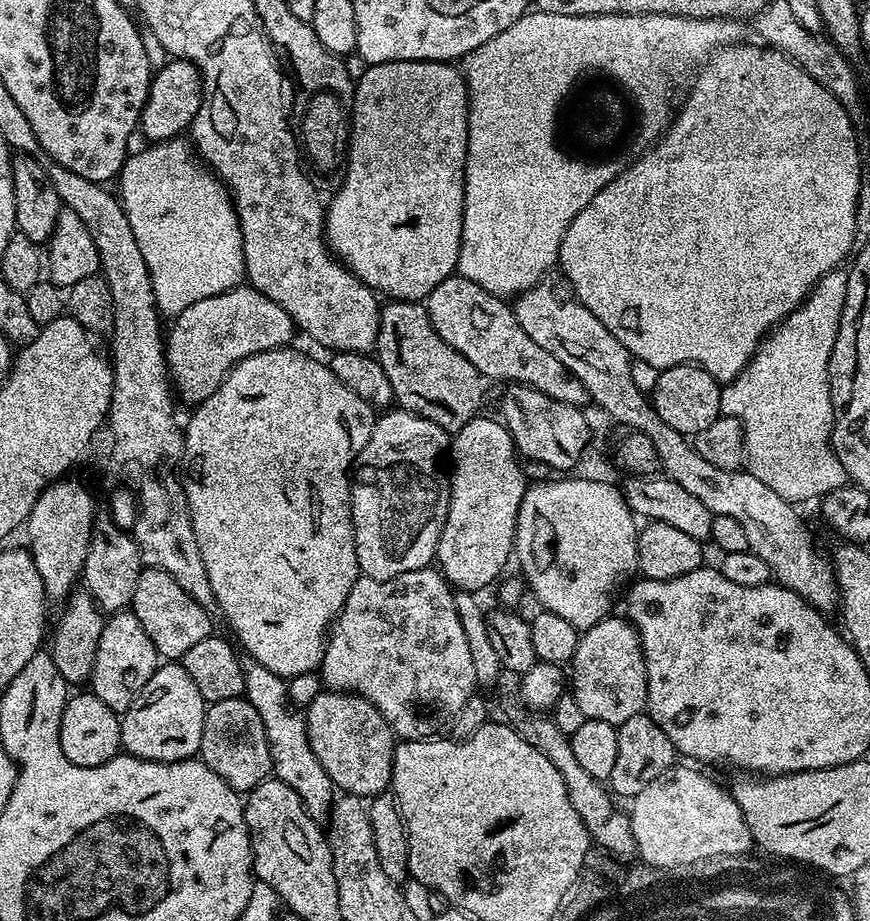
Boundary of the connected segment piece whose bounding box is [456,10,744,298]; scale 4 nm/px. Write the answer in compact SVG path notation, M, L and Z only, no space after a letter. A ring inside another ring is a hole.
M539 10L525 12L514 26L506 26L502 34L494 34L490 42L482 42L474 51L469 52L462 60L464 80L468 84L468 153L464 171L464 213L462 214L462 242L456 263L456 272L462 278L482 286L490 294L501 298L515 298L520 293L530 290L545 274L557 267L560 258L560 247L570 222L622 170L619 156L623 146L624 127L628 124L628 104L620 93L620 88L608 76L613 76L634 99L640 103L640 133L636 140L641 149L647 150L668 131L674 119L674 113L682 100L679 88L687 89L693 83L698 69L711 57L712 53L737 43L744 32L739 19L695 20L685 16L667 16L666 14L642 14L641 16L623 16L622 14L602 14L601 16L571 16L570 14L550 14Z

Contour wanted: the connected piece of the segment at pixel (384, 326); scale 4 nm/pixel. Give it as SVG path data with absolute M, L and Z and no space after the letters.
M392 300L381 307L374 355L382 370L386 370L395 403L403 411L426 418L434 422L434 426L442 426L442 430L449 434L462 430L466 422L481 415L485 377L470 366L454 346L442 342L423 303Z

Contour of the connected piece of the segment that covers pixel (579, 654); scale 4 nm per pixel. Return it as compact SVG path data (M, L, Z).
M609 614L594 626L583 629L570 661L570 695L578 702L586 720L619 726L626 718L634 718L645 711L648 683L640 635L631 620L616 615Z

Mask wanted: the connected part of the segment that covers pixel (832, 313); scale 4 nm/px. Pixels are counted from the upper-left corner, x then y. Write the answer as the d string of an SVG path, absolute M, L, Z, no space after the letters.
M843 267L824 275L812 287L812 293L764 337L742 374L720 390L721 413L734 417L744 431L746 471L766 482L778 498L793 506L800 506L803 500L819 501L830 490L849 483L846 470L832 449L832 399L828 381L830 350L834 350L834 338L838 338L838 326L846 306L847 281L848 273Z

